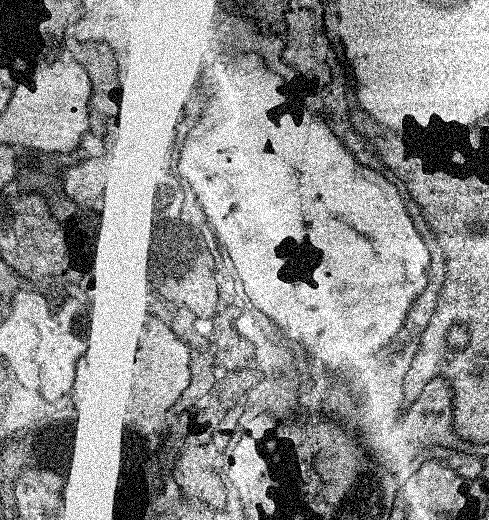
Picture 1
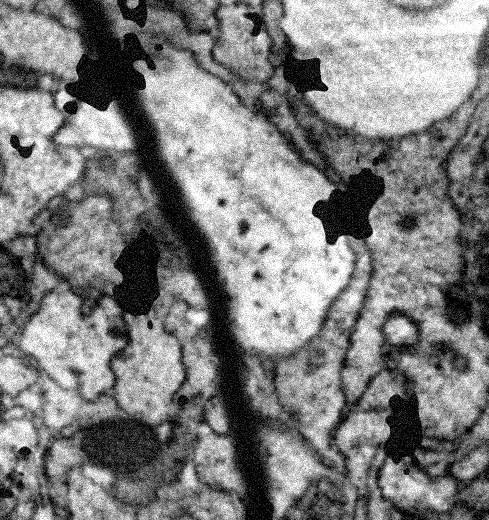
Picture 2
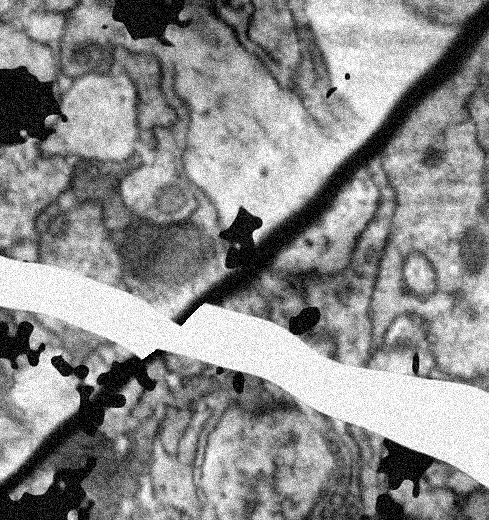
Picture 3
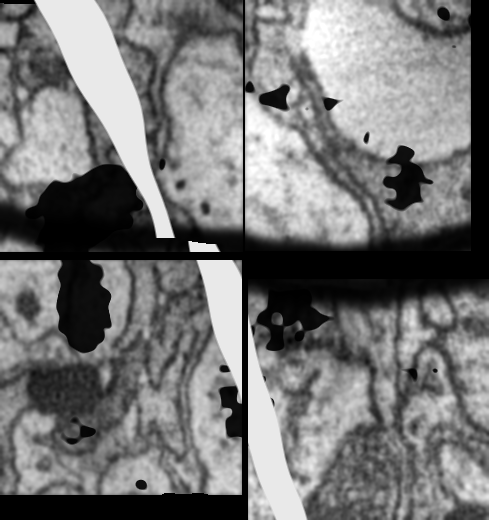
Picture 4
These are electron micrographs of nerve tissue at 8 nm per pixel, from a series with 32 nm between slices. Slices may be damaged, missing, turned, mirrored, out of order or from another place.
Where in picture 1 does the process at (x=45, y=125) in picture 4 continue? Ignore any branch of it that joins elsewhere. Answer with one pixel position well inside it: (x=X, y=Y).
(x=46, y=112)

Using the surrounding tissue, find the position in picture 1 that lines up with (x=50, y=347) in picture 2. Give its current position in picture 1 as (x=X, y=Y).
(x=21, y=346)

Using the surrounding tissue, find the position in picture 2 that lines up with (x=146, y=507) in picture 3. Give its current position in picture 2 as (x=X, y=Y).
(x=188, y=484)

